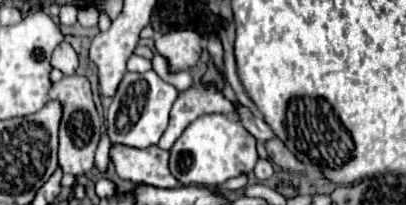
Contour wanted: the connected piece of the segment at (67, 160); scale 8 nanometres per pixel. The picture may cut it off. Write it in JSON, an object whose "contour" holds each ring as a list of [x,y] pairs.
{"contour":[[[70,75],[62,77],[58,83],[52,83],[50,87],[50,99],[56,99],[64,105],[64,115],[60,123],[60,149],[58,149],[58,165],[64,173],[70,173],[74,177],[86,175],[94,169],[94,151],[100,139],[102,121],[98,117],[98,111],[92,101],[90,83],[82,75]]]}

